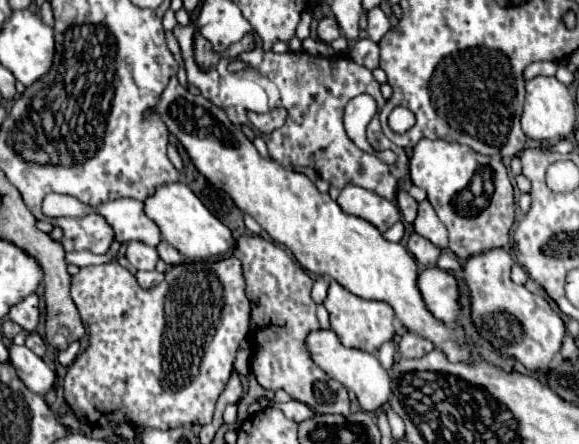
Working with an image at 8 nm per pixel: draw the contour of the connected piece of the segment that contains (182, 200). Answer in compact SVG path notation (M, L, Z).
M184 182L162 184L160 188L156 188L156 192L148 196L148 200L144 200L144 214L160 228L162 240L172 244L186 258L208 260L222 256L234 246L232 232L208 212L208 208Z

